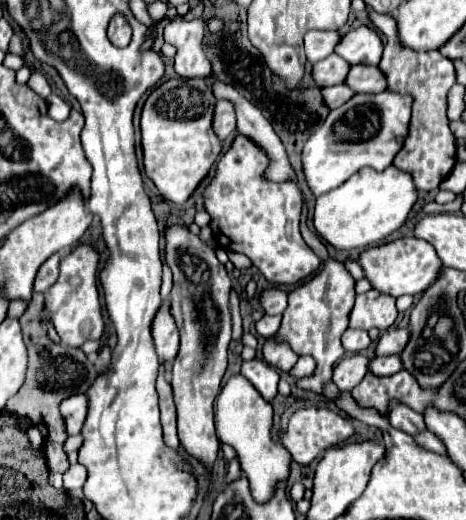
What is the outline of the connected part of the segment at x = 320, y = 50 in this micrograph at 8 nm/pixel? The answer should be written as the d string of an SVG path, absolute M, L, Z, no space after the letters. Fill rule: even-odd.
M310 31L310 33L306 33L306 37L304 37L306 59L310 63L326 59L328 55L334 53L338 39L342 39L342 35L338 31Z

